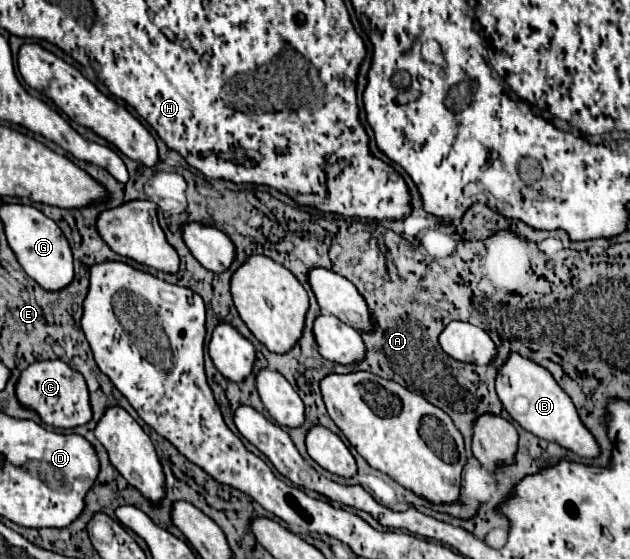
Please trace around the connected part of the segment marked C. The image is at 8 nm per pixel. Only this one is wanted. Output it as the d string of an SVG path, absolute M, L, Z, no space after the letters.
M44 360L44 362L30 364L18 380L16 396L22 406L36 410L46 424L62 430L76 428L92 420L92 406L90 406L86 380L80 372L72 370L62 360Z

